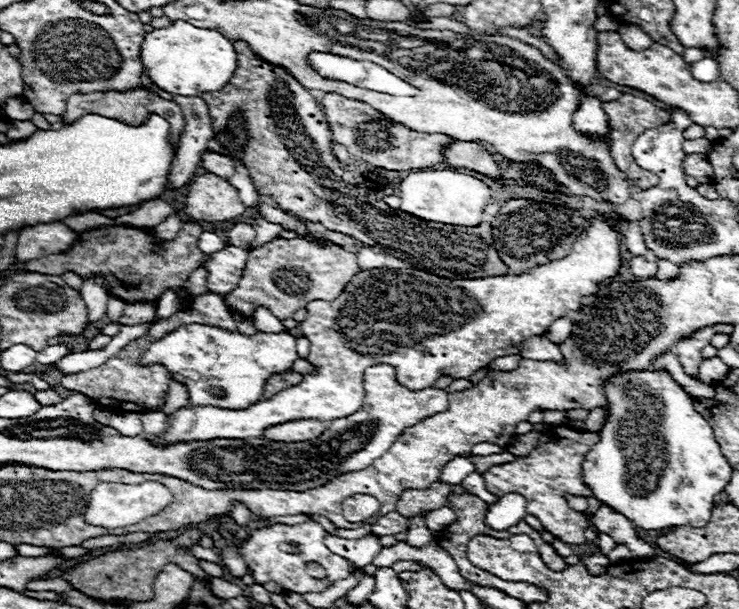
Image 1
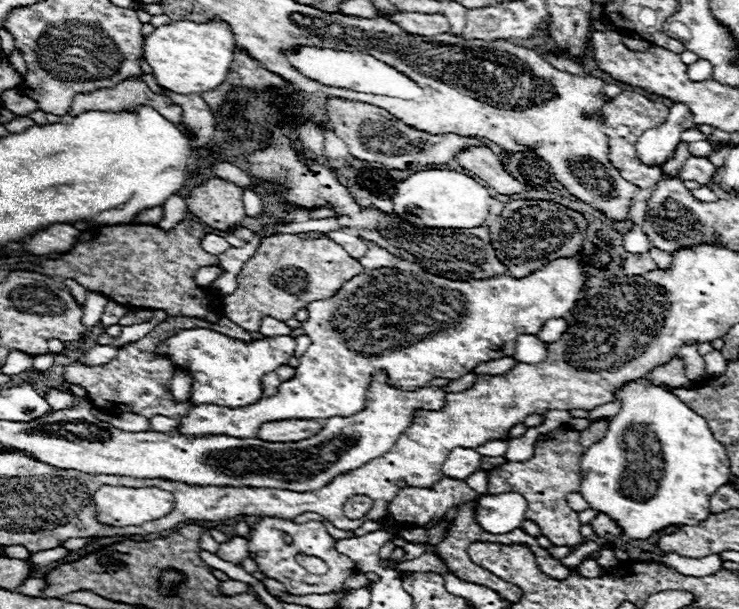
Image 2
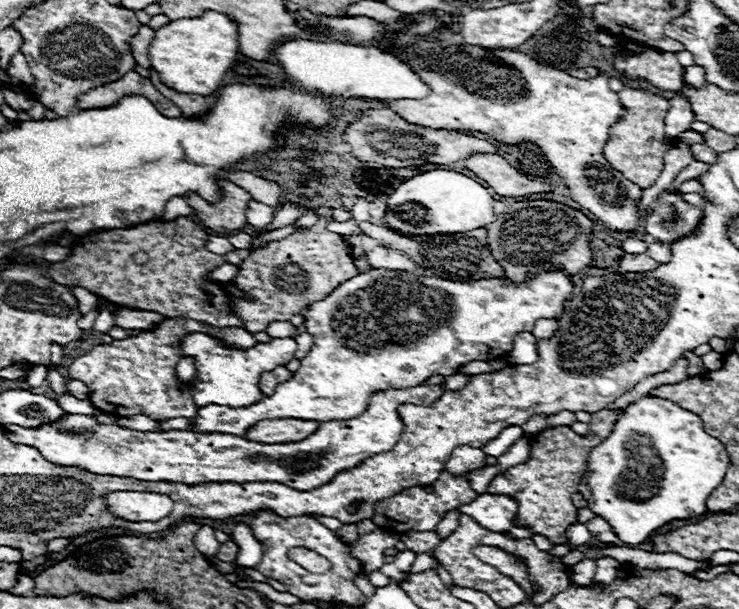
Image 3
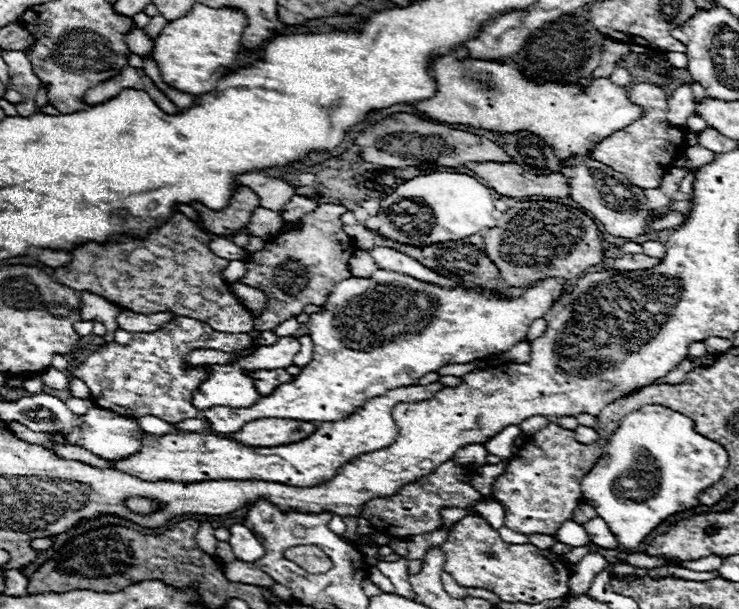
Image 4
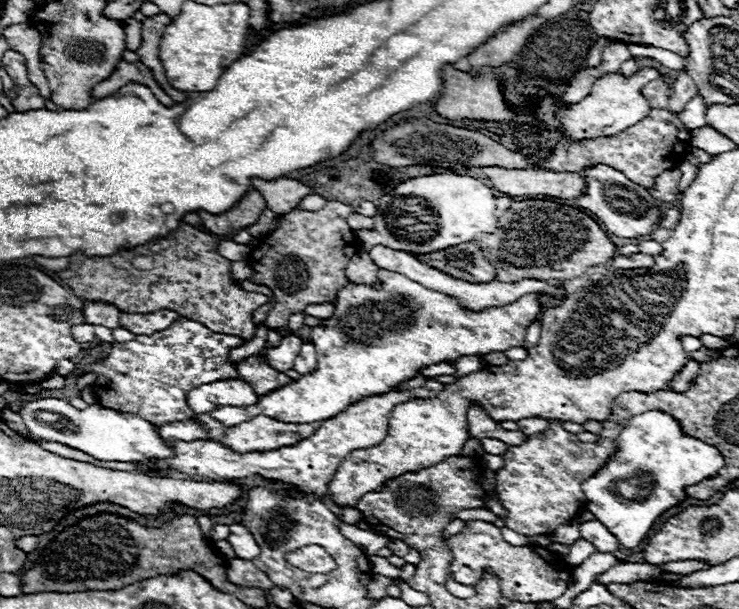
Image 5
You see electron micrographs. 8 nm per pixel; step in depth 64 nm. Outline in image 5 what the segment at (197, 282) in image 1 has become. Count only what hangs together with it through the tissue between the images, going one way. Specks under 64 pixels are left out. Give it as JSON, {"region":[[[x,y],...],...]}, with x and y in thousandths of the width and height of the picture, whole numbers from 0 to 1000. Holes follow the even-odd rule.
{"region":[[[314,430],[311,453],[317,460],[336,460],[338,456],[338,433],[333,433],[333,430]]]}

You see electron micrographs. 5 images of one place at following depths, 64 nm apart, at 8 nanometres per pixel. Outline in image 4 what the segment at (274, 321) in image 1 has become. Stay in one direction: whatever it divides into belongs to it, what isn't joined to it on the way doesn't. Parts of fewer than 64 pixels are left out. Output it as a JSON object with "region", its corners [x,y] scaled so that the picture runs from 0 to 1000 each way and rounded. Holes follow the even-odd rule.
{"region":[[[392,522],[392,525],[387,525],[387,529],[382,529],[382,532],[376,532],[368,545],[373,548],[373,552],[398,552],[401,548],[401,542],[406,539],[406,532],[401,529],[401,522]]]}

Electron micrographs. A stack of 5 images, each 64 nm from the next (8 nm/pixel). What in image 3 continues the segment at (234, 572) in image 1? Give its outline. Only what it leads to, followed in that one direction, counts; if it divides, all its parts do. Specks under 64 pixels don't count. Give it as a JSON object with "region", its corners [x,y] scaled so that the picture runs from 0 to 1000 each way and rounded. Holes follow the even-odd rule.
{"region":[[[309,887],[309,890],[298,893],[298,900],[292,906],[292,916],[300,920],[300,923],[317,923],[319,913],[322,913],[322,903],[325,903],[322,893],[317,887]]]}

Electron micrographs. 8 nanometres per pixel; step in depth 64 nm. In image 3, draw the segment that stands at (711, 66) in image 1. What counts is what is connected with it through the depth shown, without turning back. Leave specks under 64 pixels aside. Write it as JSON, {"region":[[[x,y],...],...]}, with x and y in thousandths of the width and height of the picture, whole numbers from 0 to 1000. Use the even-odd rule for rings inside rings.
{"region":[[[936,105],[936,108],[931,108],[931,112],[928,112],[928,118],[926,118],[926,131],[928,131],[931,138],[950,141],[950,138],[955,135],[955,115],[953,115],[950,108]]]}

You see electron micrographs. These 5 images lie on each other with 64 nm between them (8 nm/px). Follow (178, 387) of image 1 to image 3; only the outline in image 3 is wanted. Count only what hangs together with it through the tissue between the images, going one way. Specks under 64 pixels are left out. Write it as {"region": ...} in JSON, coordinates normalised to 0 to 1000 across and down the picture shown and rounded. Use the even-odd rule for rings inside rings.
{"region":[[[244,588],[244,594],[238,598],[238,621],[246,634],[257,631],[265,621],[265,601],[257,588]]]}

